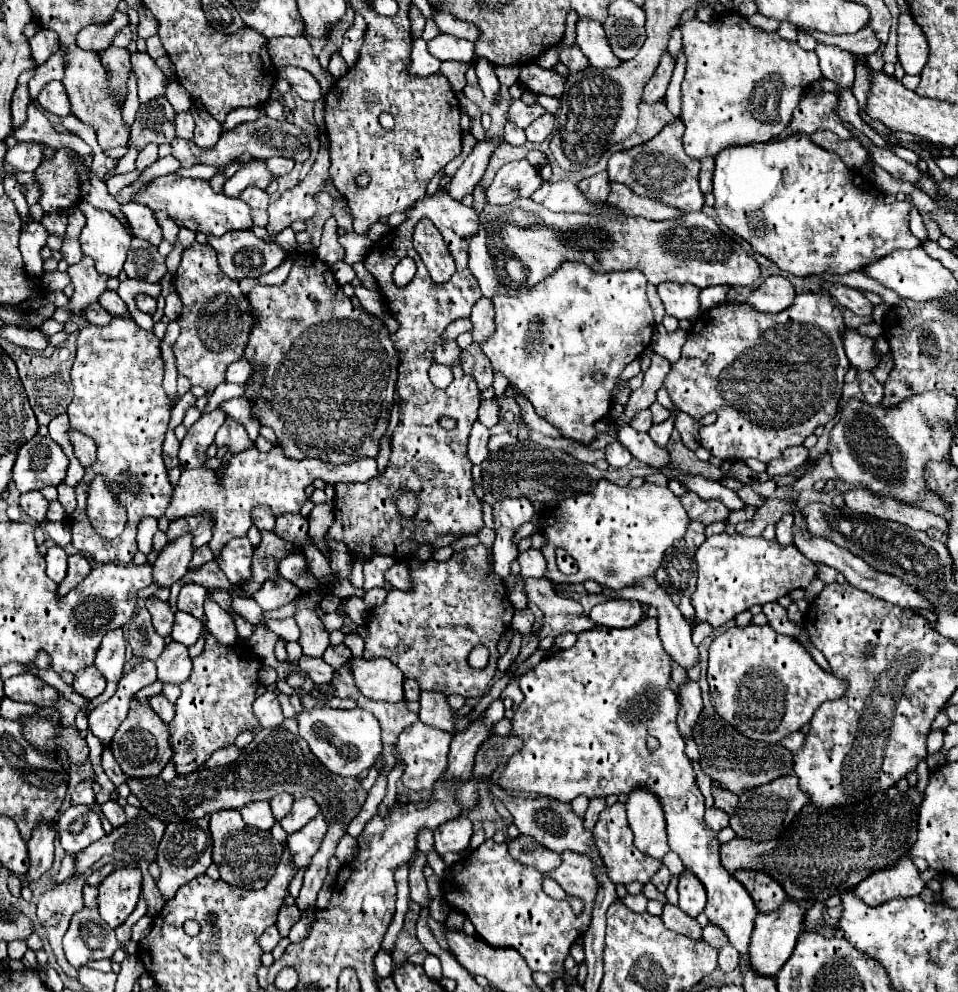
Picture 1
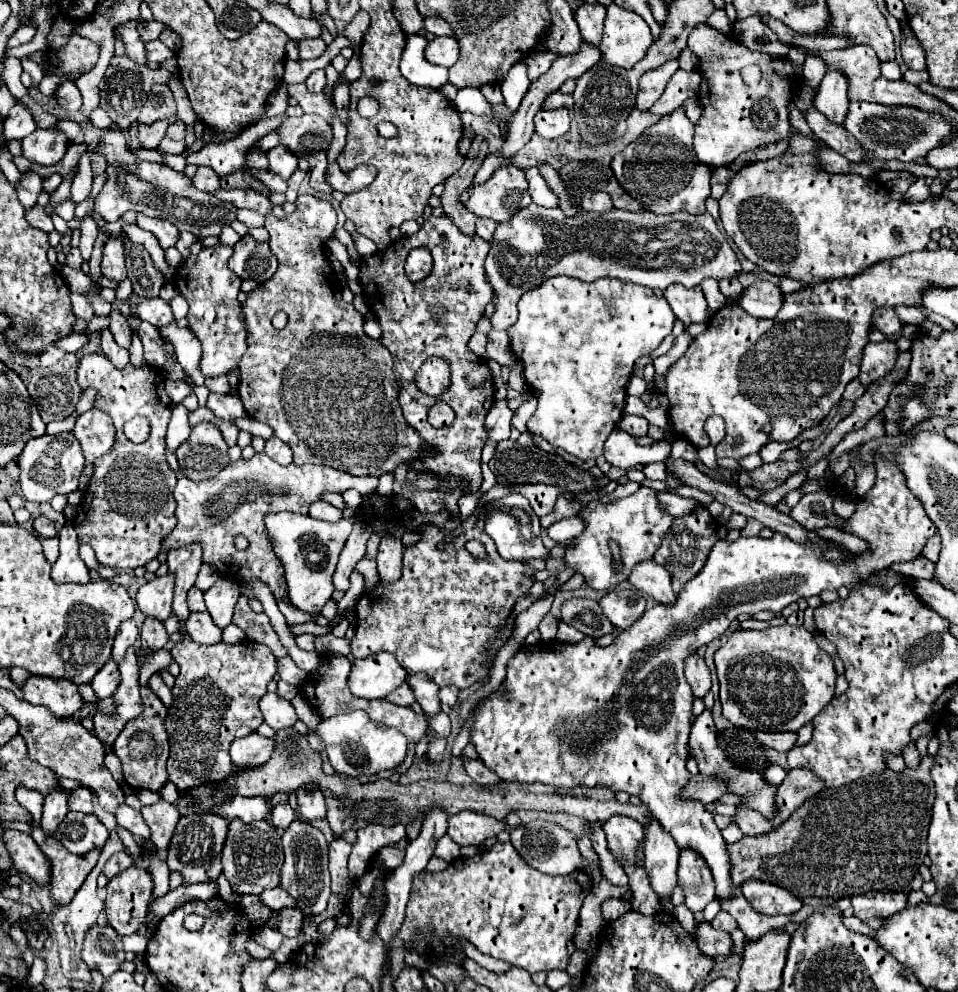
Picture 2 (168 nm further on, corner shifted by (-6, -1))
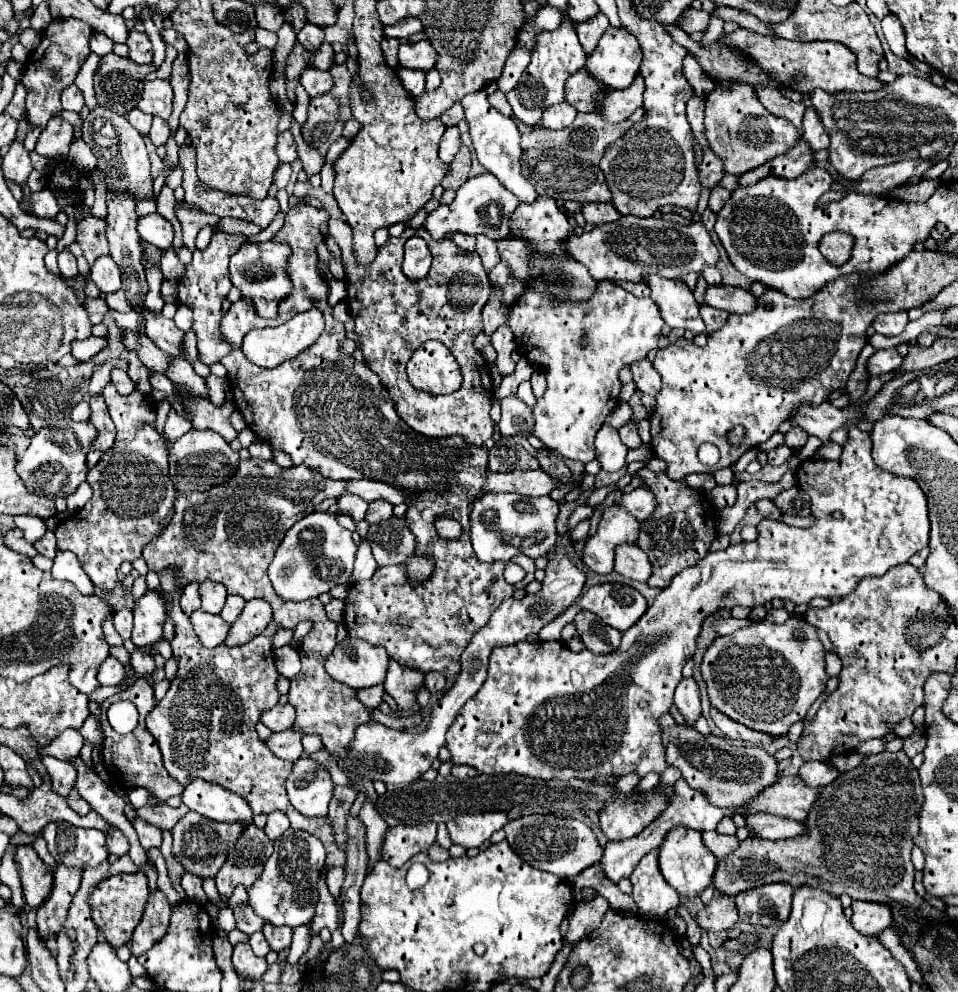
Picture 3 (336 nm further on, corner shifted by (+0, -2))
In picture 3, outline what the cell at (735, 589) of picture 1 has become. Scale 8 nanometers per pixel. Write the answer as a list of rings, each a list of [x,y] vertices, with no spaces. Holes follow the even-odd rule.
[[[852,427],[848,433],[848,441],[842,447],[842,457],[840,461],[826,461],[826,459],[806,459],[800,469],[796,471],[796,477],[799,487],[804,490],[812,501],[812,515],[816,517],[816,525],[808,527],[808,529],[798,529],[798,527],[790,527],[790,525],[782,525],[782,521],[770,521],[770,519],[762,519],[758,525],[758,539],[756,541],[742,541],[738,545],[730,545],[724,551],[710,551],[704,559],[700,559],[698,565],[688,567],[686,571],[682,571],[680,575],[674,577],[674,581],[660,591],[660,595],[654,599],[654,603],[646,609],[646,613],[638,619],[638,623],[634,623],[634,627],[630,627],[628,631],[624,631],[622,635],[622,643],[618,647],[618,651],[612,651],[610,655],[594,655],[590,649],[584,649],[580,653],[570,651],[562,641],[556,643],[548,643],[548,641],[538,641],[538,643],[514,643],[514,645],[506,645],[506,647],[496,647],[490,655],[490,667],[488,667],[488,679],[482,685],[482,689],[468,701],[464,703],[464,707],[460,709],[460,713],[456,715],[454,723],[450,725],[448,733],[446,733],[446,747],[452,753],[452,761],[456,765],[464,763],[470,765],[474,769],[478,769],[478,773],[486,773],[486,775],[498,775],[498,773],[516,773],[516,775],[526,775],[526,777],[534,777],[534,779],[586,779],[586,781],[604,781],[608,777],[622,777],[622,769],[626,769],[626,773],[636,773],[640,779],[644,779],[648,773],[658,773],[662,775],[670,765],[666,763],[666,751],[662,747],[662,727],[660,727],[660,717],[666,715],[670,711],[670,707],[674,705],[674,689],[682,679],[682,667],[684,663],[694,655],[696,651],[696,639],[702,631],[702,623],[706,617],[722,611],[722,609],[732,609],[736,605],[740,607],[748,607],[748,609],[756,609],[756,607],[764,607],[768,603],[772,603],[774,599],[780,601],[792,601],[794,605],[808,605],[814,597],[846,597],[850,595],[850,591],[854,591],[854,587],[864,579],[864,577],[878,577],[884,575],[888,569],[906,563],[916,551],[924,549],[928,545],[928,533],[930,533],[930,523],[928,523],[928,507],[926,507],[926,497],[922,493],[922,489],[918,487],[916,481],[906,479],[906,477],[896,477],[884,469],[880,469],[872,455],[872,439],[868,433],[860,431],[858,427]],[[834,509],[838,509],[842,513],[842,519],[834,519],[832,513]]]

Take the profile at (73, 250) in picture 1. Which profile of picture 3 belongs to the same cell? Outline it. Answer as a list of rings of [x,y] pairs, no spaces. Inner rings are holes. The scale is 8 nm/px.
[[[64,249],[58,253],[58,267],[60,267],[60,273],[64,277],[74,277],[78,275],[78,269],[76,269],[76,257],[70,253],[70,249]]]

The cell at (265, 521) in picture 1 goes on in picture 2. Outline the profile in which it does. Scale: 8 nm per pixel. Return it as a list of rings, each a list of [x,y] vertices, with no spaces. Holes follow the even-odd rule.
[[[278,512],[278,514],[268,514],[264,522],[274,546],[274,554],[284,566],[290,602],[302,612],[310,612],[316,618],[334,592],[332,576],[338,564],[338,556],[344,548],[344,542],[352,532],[352,520],[324,522],[308,514]]]

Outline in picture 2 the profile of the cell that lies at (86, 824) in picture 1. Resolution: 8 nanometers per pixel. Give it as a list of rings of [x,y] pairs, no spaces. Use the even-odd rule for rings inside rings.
[[[68,812],[64,822],[56,828],[52,834],[62,846],[76,856],[84,856],[86,852],[94,848],[102,848],[108,840],[106,826],[94,816],[94,814],[80,814],[80,812]]]

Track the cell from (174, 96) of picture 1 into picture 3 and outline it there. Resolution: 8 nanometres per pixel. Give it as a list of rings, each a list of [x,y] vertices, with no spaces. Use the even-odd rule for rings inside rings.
[[[132,109],[126,119],[130,121],[130,125],[140,133],[140,135],[148,135],[150,133],[150,123],[152,123],[152,117],[142,113],[140,109]]]

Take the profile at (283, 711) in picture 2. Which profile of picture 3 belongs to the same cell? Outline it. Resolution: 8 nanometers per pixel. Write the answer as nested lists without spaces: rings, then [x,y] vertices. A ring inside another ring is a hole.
[[[274,705],[272,709],[264,711],[260,715],[260,721],[270,729],[270,731],[284,731],[284,729],[290,729],[294,725],[294,719],[296,719],[296,711],[292,705]]]

